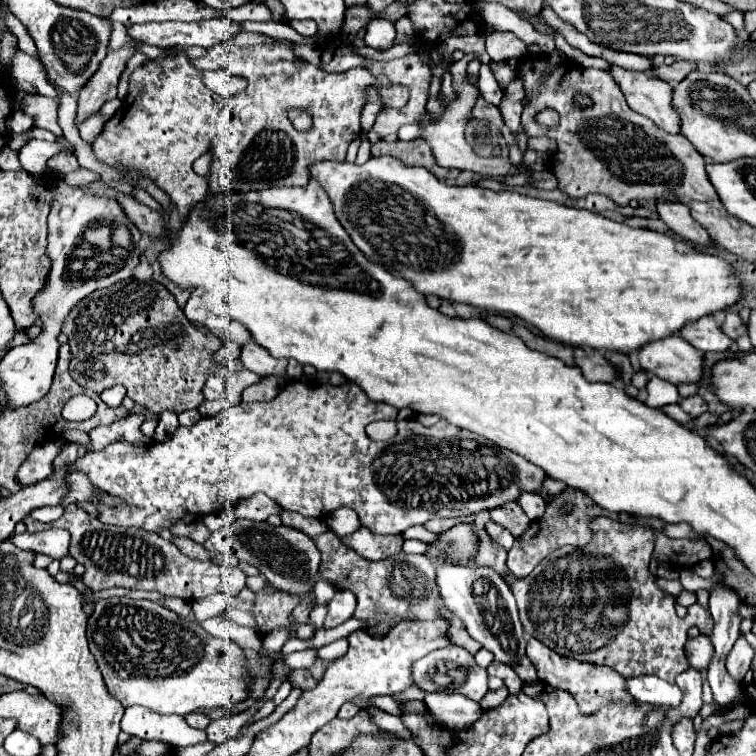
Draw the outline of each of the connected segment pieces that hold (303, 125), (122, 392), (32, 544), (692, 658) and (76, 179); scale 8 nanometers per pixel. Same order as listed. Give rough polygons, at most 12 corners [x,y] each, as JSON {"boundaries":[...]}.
{"boundaries":[[[293,111],[291,117],[297,131],[309,131],[311,119],[305,111]],[[111,387],[101,393],[109,407],[119,407],[125,395],[125,387]],[[45,529],[13,533],[15,547],[63,559],[69,555],[69,531]],[[707,635],[687,639],[685,655],[691,667],[703,671],[713,657]],[[79,168],[64,177],[70,186],[87,185],[98,174]]]}

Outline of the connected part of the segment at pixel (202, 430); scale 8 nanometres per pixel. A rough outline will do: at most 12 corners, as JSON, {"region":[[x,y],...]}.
{"region":[[289,381],[81,471],[105,525],[159,533],[265,493],[379,535],[547,475],[355,383]]}

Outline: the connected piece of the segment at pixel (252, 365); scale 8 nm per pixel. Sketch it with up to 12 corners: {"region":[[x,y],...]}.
{"region":[[255,341],[241,347],[245,369],[285,377],[287,359],[271,357]]}

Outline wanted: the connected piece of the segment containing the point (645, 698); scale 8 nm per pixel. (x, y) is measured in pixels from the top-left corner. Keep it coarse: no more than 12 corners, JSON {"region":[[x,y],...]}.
{"region":[[653,675],[627,679],[639,703],[679,707],[683,691]]}

